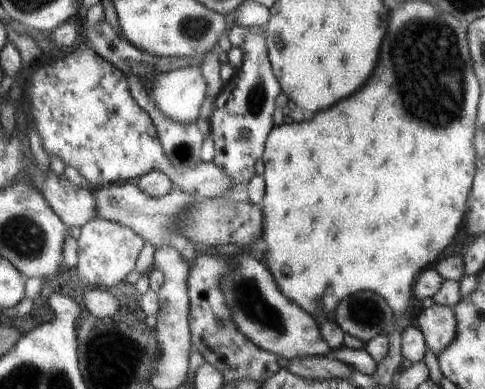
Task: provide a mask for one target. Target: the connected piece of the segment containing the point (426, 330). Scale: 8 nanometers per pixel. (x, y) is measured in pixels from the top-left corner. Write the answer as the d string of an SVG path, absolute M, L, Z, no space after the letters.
M429 302L416 320L426 346L434 352L436 357L456 336L456 319L451 307Z

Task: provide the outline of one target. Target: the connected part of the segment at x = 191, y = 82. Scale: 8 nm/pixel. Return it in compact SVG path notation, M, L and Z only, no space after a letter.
M194 65L157 74L148 81L151 99L159 111L173 121L194 123L207 95L204 77Z

